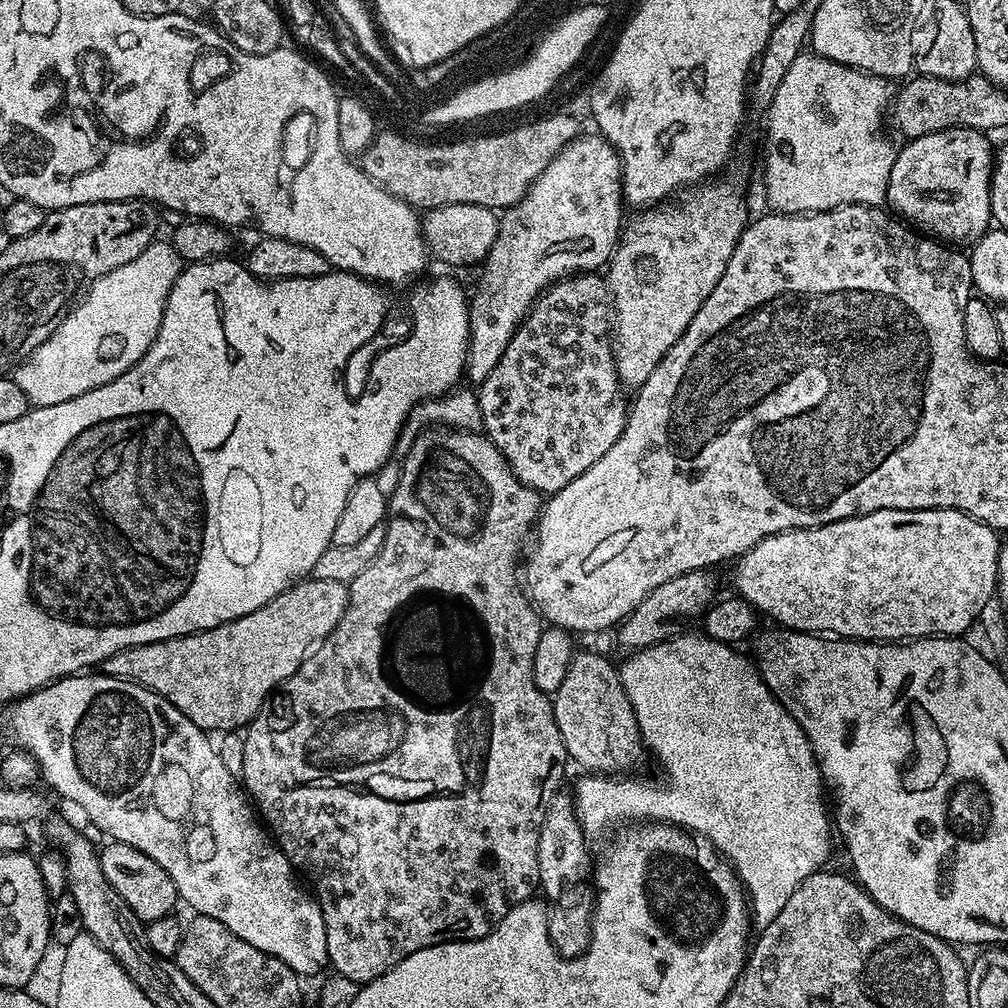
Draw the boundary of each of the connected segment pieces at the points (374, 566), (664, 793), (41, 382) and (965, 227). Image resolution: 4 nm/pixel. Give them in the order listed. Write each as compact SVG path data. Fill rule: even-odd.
M443 426L433 427L431 430L421 431L420 435L412 441L410 450L402 458L400 464L400 477L398 486L394 494L388 497L388 515L384 529L386 538L382 550L378 550L378 558L358 574L348 585L348 605L338 622L338 626L332 633L316 645L314 651L305 658L302 666L288 680L284 681L271 696L265 700L260 707L260 712L253 718L252 723L247 725L244 736L244 753L240 756L240 764L244 767L242 772L242 784L254 805L255 811L262 817L271 837L276 841L277 846L286 854L286 858L292 867L296 869L301 877L304 876L316 887L314 891L315 899L320 901L320 908L324 912L326 922L326 946L328 947L328 963L338 975L344 975L352 979L359 986L369 984L374 978L386 974L402 958L414 954L414 950L429 948L435 944L442 944L446 940L477 940L486 934L490 934L502 918L514 906L518 906L523 900L529 899L537 891L540 875L538 874L538 834L542 830L542 820L546 818L550 802L556 793L561 791L564 780L564 767L569 767L568 751L562 742L562 734L558 734L558 722L554 722L554 710L552 709L551 699L536 688L534 682L534 650L538 650L538 638L542 631L542 620L535 608L526 599L521 585L518 583L518 564L510 555L507 544L504 543L504 508L500 504L542 504L541 493L535 492L532 488L526 488L521 484L520 479L512 472L512 467L501 458L500 451L492 445L492 441L480 432L461 432L459 430L449 430ZM380 624L386 626L386 642L384 642L384 652L386 652L386 674L388 674L388 684L394 686L394 692L380 680ZM416 732L420 732L420 764L416 764Z
M685 634L675 636L673 640L663 640L649 648L642 648L631 653L632 656L623 665L619 665L620 681L634 706L634 714L638 718L640 733L644 739L644 747L660 759L664 767L664 780L628 780L632 778L609 778L603 774L584 774L576 784L574 799L576 802L576 817L584 827L585 837L600 836L607 828L615 824L623 825L625 822L652 822L657 818L659 823L674 824L705 840L716 849L732 865L732 871L740 879L744 886L747 899L750 901L750 916L757 925L763 926L774 922L778 918L778 910L790 902L790 894L802 886L802 882L810 874L821 871L832 852L832 836L834 840L834 824L830 819L830 812L824 809L824 800L820 797L822 792L822 777L820 768L816 764L816 756L812 753L810 742L802 730L802 726L794 719L778 702L778 698L766 686L761 678L760 671L751 659L748 660L730 644L723 644L717 640L711 640L708 636L697 634Z
M154 242L146 246L146 250L138 254L138 258L110 270L110 274L91 281L90 287L83 293L84 301L82 296L79 303L65 315L58 330L54 330L54 334L50 334L50 338L46 338L46 342L42 342L38 350L34 350L21 364L16 365L14 379L22 388L22 394L28 399L29 405L45 408L58 406L58 402L70 402L135 368L142 354L150 350L156 340L158 326L162 322L168 295L182 267L180 255L172 249L171 243L160 243Z
M952 127L909 139L905 143L907 145L897 151L894 166L891 167L887 188L889 207L891 205L899 217L931 237L950 244L975 244L992 226L990 186L995 157L994 147L987 136L979 128Z

